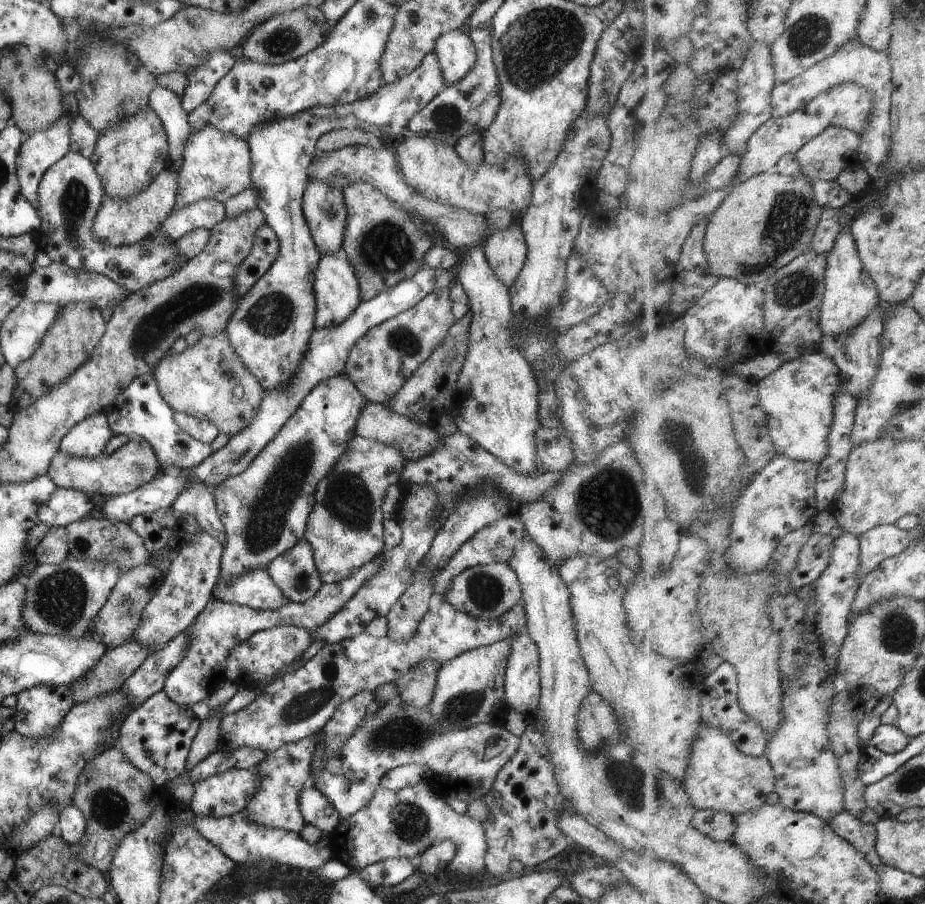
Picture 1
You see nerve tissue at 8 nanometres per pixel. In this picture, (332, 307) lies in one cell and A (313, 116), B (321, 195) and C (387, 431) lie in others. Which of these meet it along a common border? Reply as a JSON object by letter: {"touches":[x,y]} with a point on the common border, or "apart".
{"A":{"touches":[312,291]},"B":{"touches":[330,253]},"C":"apart"}

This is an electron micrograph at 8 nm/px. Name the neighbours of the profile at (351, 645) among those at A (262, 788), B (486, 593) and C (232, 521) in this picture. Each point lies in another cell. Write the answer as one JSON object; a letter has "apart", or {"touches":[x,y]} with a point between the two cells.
{"A":{"touches":[288,742]},"B":{"touches":[472,615]},"C":"apart"}

